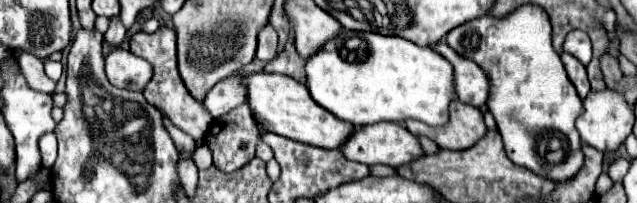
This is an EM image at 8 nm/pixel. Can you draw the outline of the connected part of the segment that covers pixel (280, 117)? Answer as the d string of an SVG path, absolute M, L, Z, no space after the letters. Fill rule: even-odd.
M250 74L246 76L246 86L248 86L248 104L252 106L254 118L262 122L270 132L276 132L284 138L334 150L340 148L354 132L352 124L340 122L338 118L332 118L332 114L328 114L322 106L316 106L316 102L312 102L312 96L308 94L308 88L290 76Z

